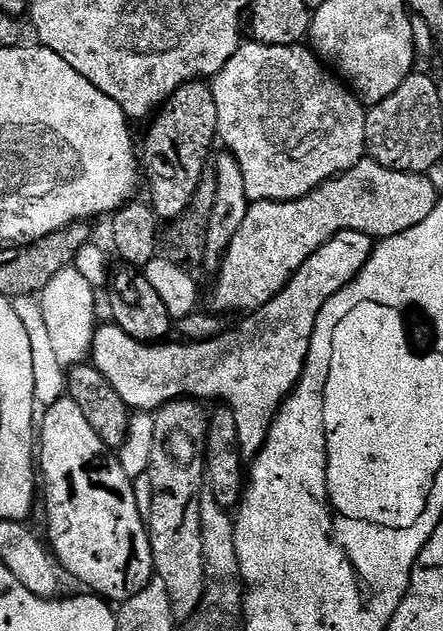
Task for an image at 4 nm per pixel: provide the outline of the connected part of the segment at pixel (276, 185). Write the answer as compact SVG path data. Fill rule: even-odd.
M252 41L242 42L237 51L227 61L227 65L212 80L213 103L217 106L217 135L225 142L224 150L236 159L243 169L247 195L253 203L282 203L292 199L302 199L317 187L322 187L329 179L335 179L352 170L362 159L366 158L369 141L367 139L367 107L364 102L312 50L304 46L272 47Z

